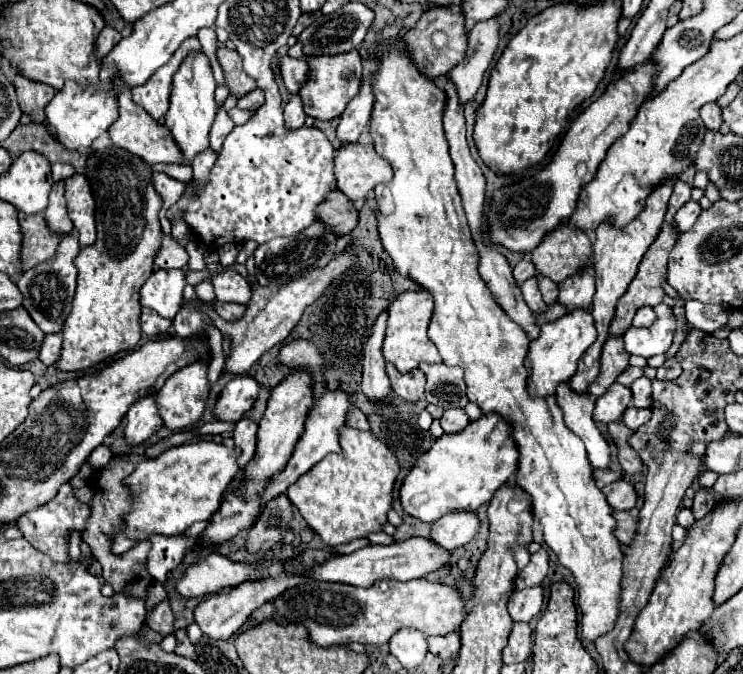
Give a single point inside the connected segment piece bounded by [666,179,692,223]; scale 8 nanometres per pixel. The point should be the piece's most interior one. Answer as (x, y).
(681, 196)

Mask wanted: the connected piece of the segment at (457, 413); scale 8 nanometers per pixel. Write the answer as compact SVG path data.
M448 409L448 411L444 411L444 415L440 419L440 425L442 425L444 433L458 433L468 423L470 423L470 419L468 419L464 409Z

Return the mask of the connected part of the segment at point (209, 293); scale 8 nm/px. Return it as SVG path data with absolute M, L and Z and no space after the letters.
M211 280L204 281L195 286L197 297L204 302L214 301L215 294Z

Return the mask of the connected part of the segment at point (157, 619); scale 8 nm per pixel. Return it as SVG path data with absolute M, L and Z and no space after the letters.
M162 601L160 605L156 605L154 611L148 613L146 619L148 619L148 625L150 625L154 631L162 633L162 637L166 637L166 635L172 633L174 615L172 615L172 609L170 609L168 601Z

